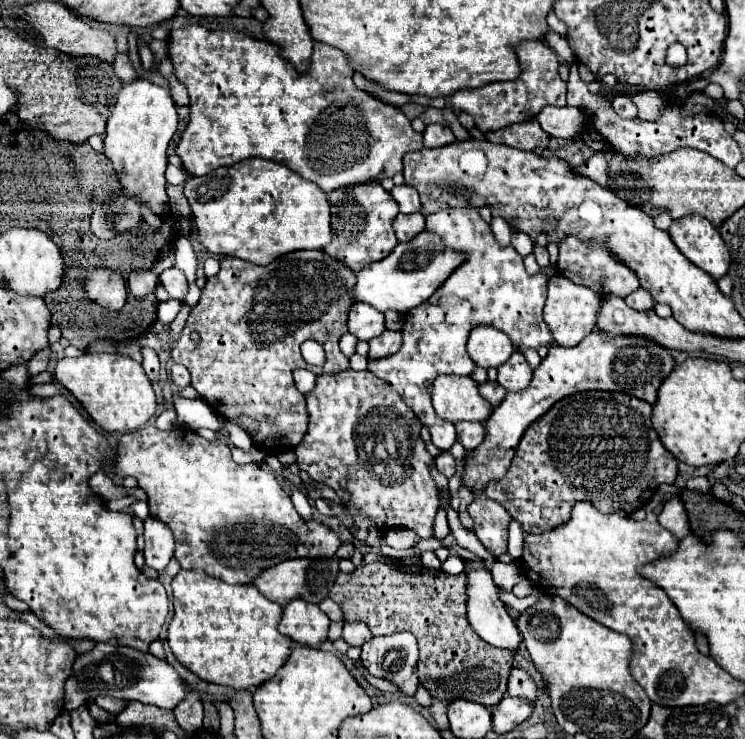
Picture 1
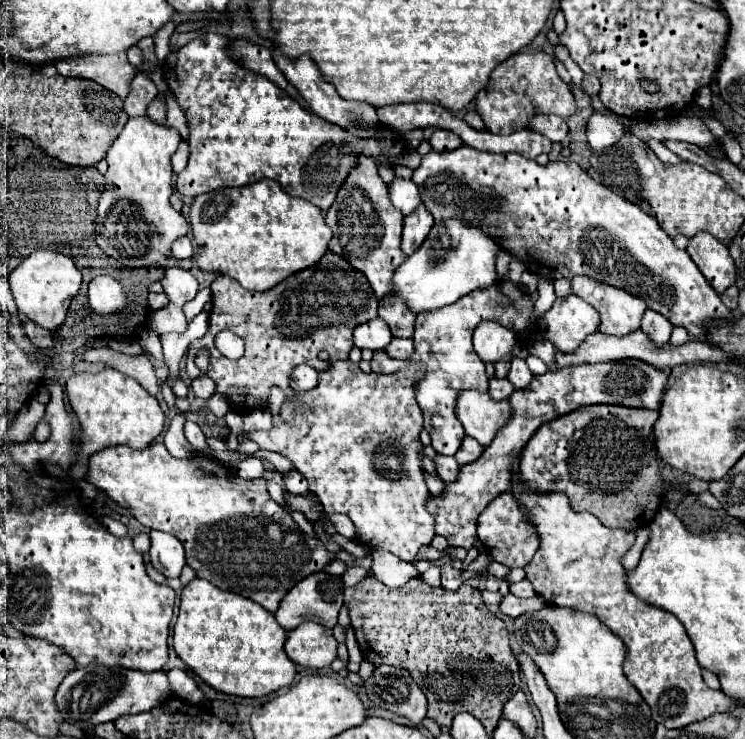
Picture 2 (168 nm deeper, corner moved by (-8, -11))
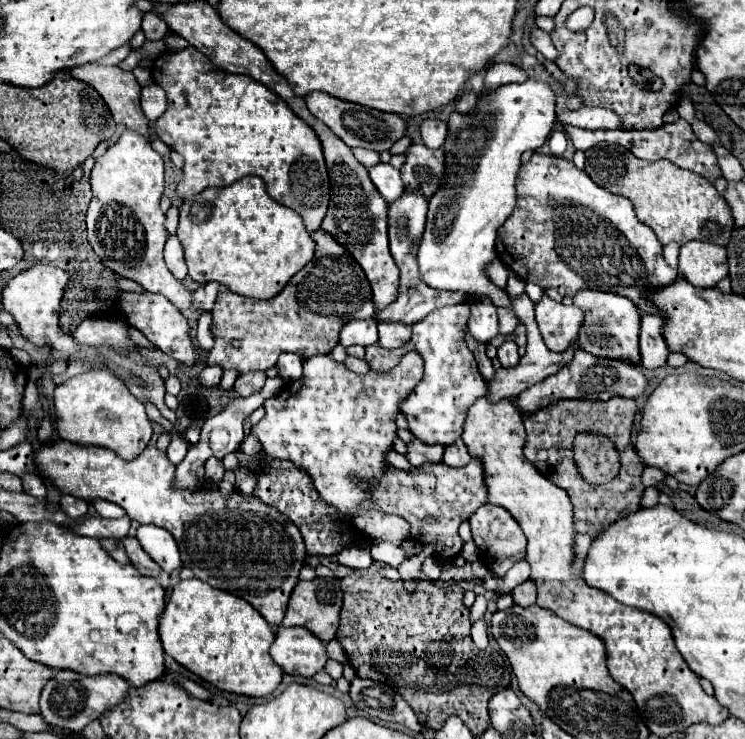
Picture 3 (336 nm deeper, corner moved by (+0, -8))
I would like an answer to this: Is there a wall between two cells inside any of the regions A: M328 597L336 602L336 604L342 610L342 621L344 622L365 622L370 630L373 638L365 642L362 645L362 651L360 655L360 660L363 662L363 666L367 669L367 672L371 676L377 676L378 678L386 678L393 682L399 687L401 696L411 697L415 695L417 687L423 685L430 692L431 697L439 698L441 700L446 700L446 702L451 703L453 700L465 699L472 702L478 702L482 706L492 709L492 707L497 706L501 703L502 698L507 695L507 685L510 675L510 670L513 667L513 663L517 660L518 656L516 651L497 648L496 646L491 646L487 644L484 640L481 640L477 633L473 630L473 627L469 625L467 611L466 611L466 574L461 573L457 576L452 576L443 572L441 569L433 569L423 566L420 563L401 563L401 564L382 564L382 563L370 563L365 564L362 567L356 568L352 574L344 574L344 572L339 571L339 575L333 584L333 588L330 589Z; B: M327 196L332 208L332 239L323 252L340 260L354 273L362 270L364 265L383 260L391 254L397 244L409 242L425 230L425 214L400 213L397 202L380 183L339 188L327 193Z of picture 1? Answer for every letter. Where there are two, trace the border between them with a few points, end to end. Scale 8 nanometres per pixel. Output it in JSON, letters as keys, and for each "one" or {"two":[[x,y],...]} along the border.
{"A":{"two":[[374,636],[407,629],[416,638],[418,648],[417,678],[420,684]]},"B":{"two":[[399,212],[392,221],[392,227],[395,236],[400,242]]}}

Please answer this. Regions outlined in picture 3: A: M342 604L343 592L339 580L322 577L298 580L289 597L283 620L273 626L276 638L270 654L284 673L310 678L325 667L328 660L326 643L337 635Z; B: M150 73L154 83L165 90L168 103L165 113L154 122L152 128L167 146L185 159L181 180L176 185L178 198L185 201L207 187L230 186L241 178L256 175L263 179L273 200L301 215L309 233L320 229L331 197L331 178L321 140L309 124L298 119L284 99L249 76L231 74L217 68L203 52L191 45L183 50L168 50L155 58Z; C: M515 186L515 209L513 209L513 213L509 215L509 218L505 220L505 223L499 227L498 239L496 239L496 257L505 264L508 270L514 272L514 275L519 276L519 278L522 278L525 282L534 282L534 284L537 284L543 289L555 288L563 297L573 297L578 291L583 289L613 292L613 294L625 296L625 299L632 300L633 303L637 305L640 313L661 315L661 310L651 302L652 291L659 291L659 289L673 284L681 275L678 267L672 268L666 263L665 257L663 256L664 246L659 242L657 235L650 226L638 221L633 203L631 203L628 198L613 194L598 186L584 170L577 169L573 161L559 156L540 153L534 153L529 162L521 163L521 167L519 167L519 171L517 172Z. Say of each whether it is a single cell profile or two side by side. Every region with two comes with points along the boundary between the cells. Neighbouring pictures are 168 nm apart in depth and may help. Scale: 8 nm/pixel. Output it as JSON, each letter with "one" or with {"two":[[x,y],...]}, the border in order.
{"A":{"two":[[275,630],[281,626],[300,625],[307,627],[325,643]]},"B":"one","C":"one"}

